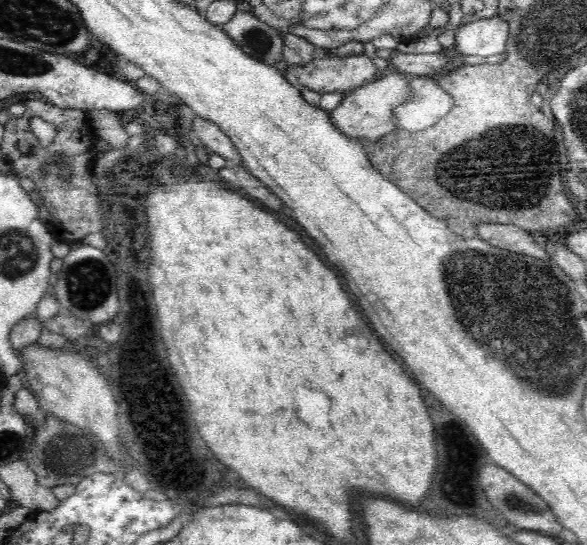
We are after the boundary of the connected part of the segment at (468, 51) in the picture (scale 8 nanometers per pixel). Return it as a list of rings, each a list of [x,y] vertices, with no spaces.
[[[498,16],[462,25],[456,32],[454,49],[459,55],[492,57],[504,54],[509,26]]]

